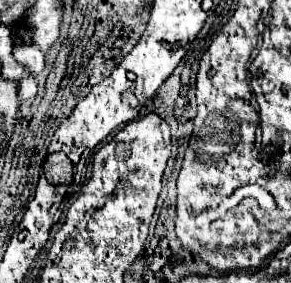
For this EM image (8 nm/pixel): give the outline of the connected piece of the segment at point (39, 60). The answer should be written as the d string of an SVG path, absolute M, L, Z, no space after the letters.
M14 45L14 59L26 67L30 75L38 75L44 69L44 55L34 45Z

